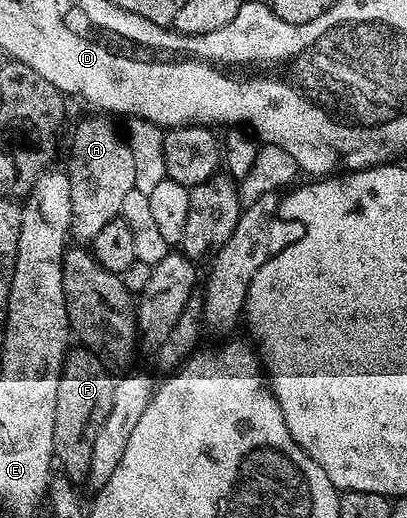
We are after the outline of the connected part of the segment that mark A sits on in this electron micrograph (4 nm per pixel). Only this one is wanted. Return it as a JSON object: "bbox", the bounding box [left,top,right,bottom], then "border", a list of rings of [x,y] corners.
{"bbox":[66,120,135,242],"border":[[[84,120],[72,136],[72,157],[66,171],[70,178],[70,206],[72,231],[80,242],[90,242],[106,226],[117,219],[126,194],[135,186],[134,154],[123,135],[116,133],[104,120]]]}

